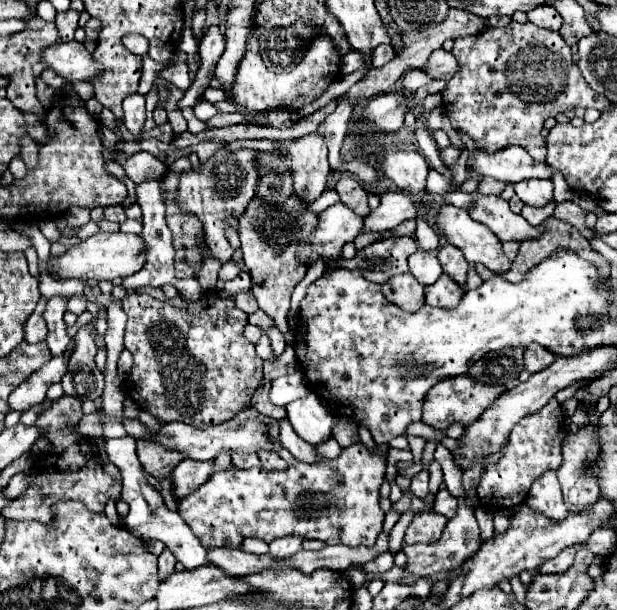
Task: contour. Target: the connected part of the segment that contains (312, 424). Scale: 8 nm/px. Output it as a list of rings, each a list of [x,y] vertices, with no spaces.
[[[315,394],[295,400],[287,406],[287,418],[293,430],[311,446],[321,446],[331,438],[333,414],[327,402]]]

